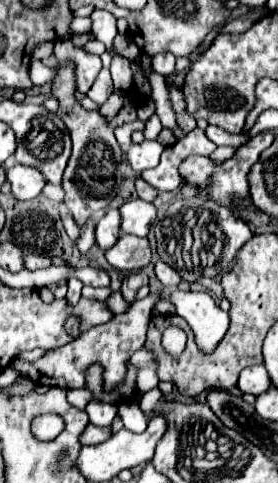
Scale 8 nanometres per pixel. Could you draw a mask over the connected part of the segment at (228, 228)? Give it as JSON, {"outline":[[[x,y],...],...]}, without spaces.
{"outline":[[[229,216],[227,220],[223,220],[219,224],[219,228],[221,228],[223,236],[225,236],[225,248],[223,248],[221,264],[223,264],[225,270],[229,270],[231,264],[233,264],[233,260],[235,260],[235,256],[237,256],[237,252],[241,250],[241,246],[247,240],[253,238],[253,232],[251,232],[251,228],[245,222],[237,220],[235,216]]]}

